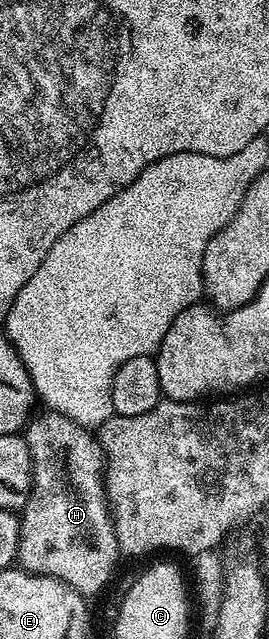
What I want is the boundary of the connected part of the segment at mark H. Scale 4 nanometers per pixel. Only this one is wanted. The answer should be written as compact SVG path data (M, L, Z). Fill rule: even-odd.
M44 411L41 417L36 415L29 420L22 436L30 447L32 494L19 514L20 542L16 548L19 568L58 579L85 595L103 591L104 584L116 569L118 558L116 532L104 495L104 453L100 450L99 440L88 433L91 432L85 426L74 423L74 419L66 419L61 413Z

